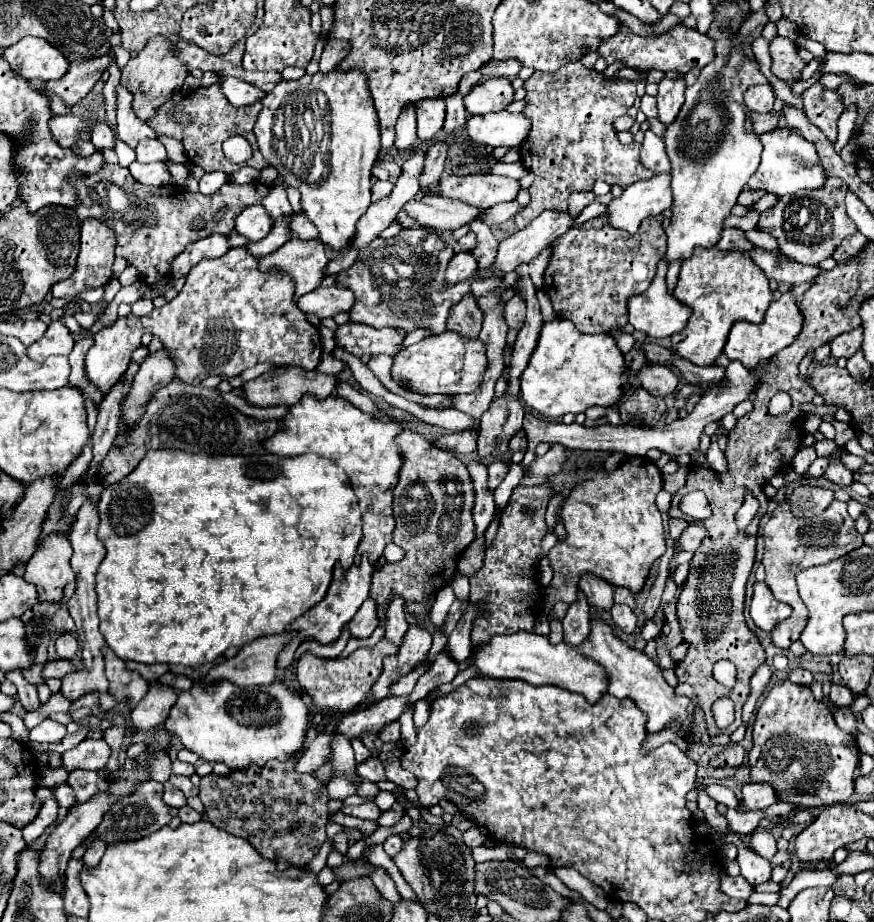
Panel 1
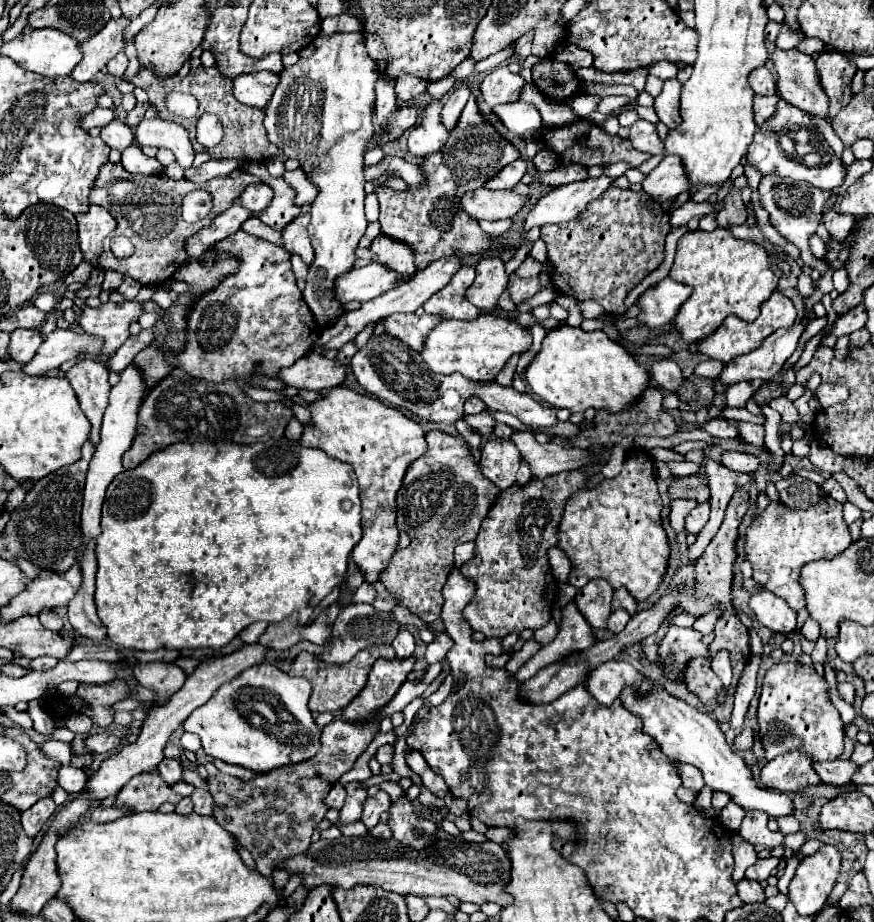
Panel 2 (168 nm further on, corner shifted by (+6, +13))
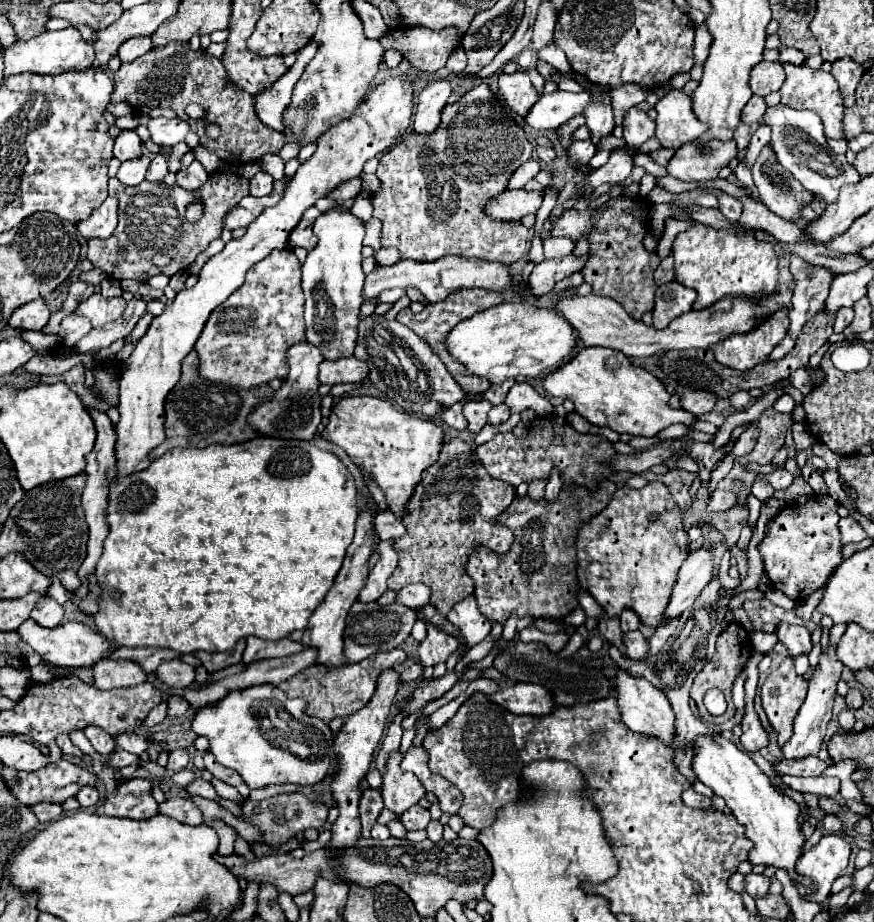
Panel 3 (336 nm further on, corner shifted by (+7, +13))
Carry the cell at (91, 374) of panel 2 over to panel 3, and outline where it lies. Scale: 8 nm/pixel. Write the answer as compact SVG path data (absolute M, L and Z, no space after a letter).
M90 410L92 418L94 418L94 424L96 424L96 432L98 432L98 438L96 438L96 446L90 454L86 454L86 488L84 488L84 494L82 494L82 506L84 506L84 512L86 512L86 522L88 522L88 528L90 528L90 540L88 540L88 556L80 568L80 580L82 580L82 586L76 590L76 594L80 598L84 598L88 594L88 580L86 580L86 574L90 574L98 562L98 558L102 556L102 542L104 538L108 536L108 524L106 524L106 506L108 506L108 470L114 466L114 442L116 442L116 434L114 434L114 428L110 424L110 418L98 410Z

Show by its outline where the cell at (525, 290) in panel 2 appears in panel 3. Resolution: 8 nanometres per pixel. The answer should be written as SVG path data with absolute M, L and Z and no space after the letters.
M572 252L572 254L562 256L562 258L552 258L552 260L540 262L532 270L532 274L528 278L528 284L530 284L532 294L534 296L542 296L542 294L552 292L552 288L556 286L556 282L572 276L574 272L580 272L588 258L590 258L590 252L584 254L584 256L576 256Z

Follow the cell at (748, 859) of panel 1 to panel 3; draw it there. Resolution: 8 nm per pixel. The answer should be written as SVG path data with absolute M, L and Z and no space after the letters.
M748 874L746 876L746 892L752 896L752 898L762 898L768 894L768 888L770 888L770 880L762 874Z

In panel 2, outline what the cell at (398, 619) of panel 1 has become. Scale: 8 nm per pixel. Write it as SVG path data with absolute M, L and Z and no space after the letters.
M403 628L403 630L399 630L399 634L397 634L395 642L391 642L391 646L395 648L395 652L397 652L399 658L407 658L407 656L411 656L413 650L415 650L415 640L413 640L411 632Z

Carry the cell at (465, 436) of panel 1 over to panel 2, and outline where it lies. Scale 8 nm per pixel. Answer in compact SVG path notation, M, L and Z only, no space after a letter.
M479 412L479 414L465 414L463 416L463 422L467 422L479 436L489 436L493 426L495 426L495 420L487 414L487 412Z

